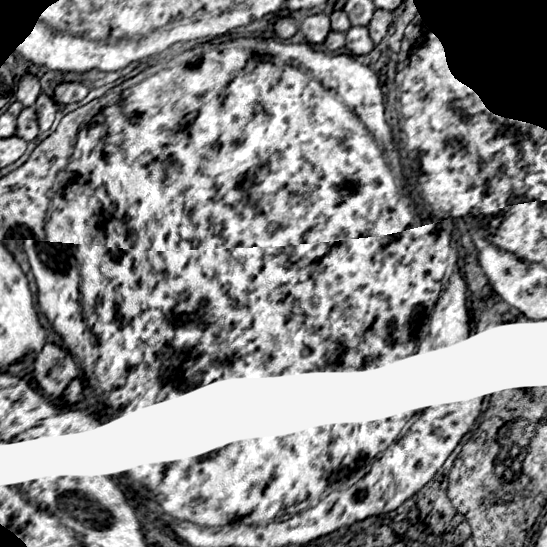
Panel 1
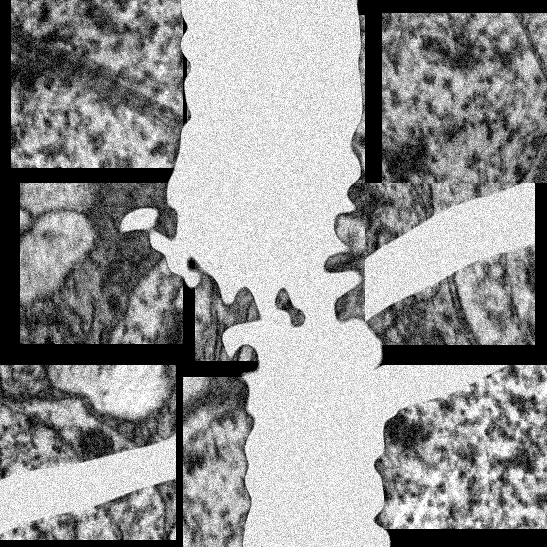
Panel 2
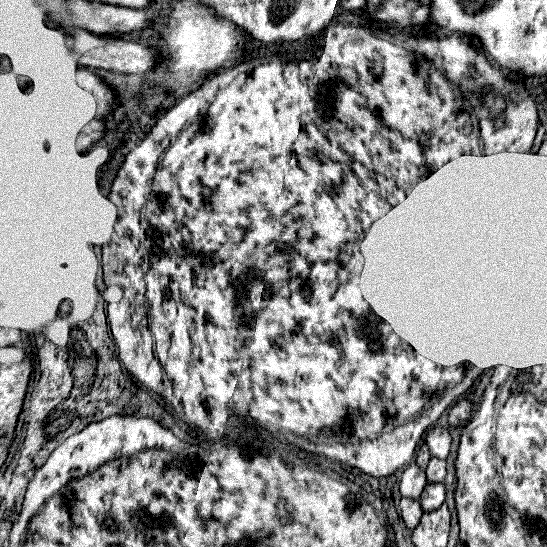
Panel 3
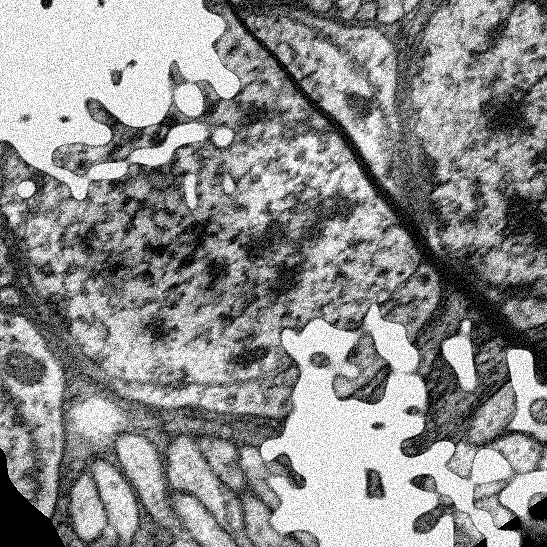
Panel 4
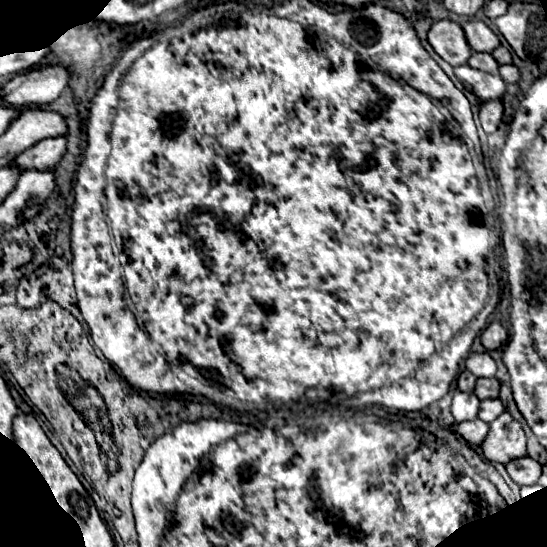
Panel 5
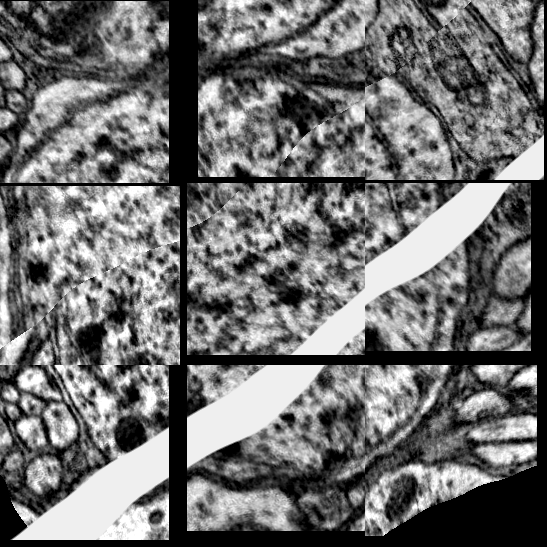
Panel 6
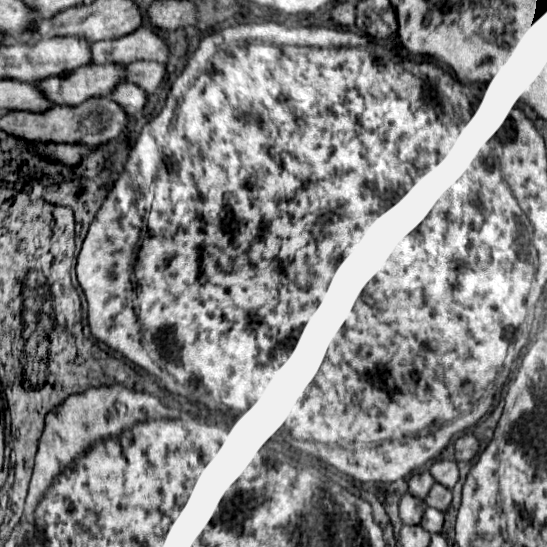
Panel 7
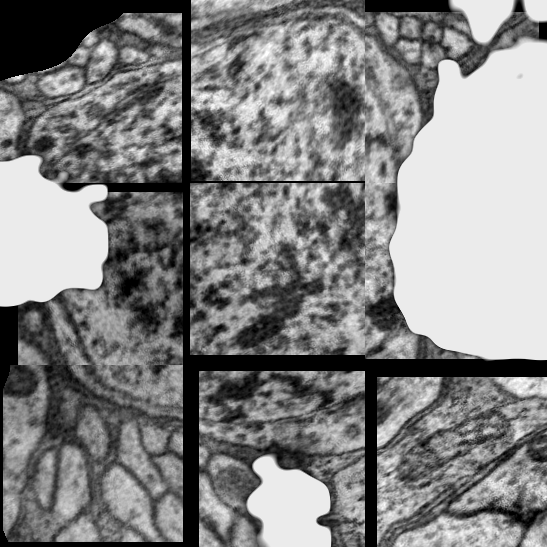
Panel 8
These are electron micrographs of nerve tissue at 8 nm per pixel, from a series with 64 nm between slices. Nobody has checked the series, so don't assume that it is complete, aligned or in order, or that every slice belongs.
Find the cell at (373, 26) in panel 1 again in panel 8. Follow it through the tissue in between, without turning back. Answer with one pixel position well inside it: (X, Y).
(455, 43)

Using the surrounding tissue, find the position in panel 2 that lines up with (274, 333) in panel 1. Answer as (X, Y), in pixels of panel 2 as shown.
(464, 406)

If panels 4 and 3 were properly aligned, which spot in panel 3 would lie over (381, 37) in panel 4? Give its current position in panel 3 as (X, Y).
(396, 466)

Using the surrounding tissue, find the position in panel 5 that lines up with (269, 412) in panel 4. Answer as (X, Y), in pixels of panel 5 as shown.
(73, 212)

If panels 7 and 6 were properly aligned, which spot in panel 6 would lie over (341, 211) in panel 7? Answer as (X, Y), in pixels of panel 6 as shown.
(233, 275)

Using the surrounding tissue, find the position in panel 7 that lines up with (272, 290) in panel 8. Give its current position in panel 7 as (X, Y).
(258, 240)

